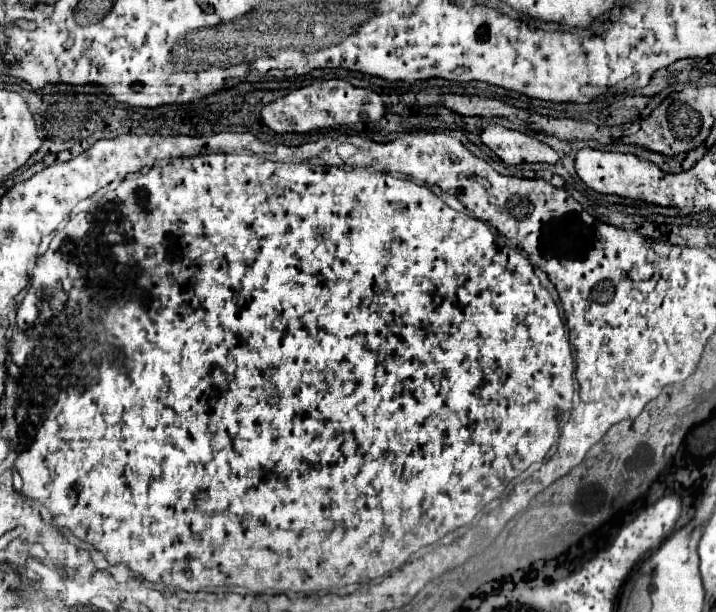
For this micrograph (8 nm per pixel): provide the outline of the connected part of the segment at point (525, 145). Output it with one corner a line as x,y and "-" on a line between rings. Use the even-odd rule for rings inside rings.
490,124
480,134
482,142
500,156
506,164
520,164
520,162
548,162
556,164
558,154
548,144
536,140
530,134
510,130
498,124

